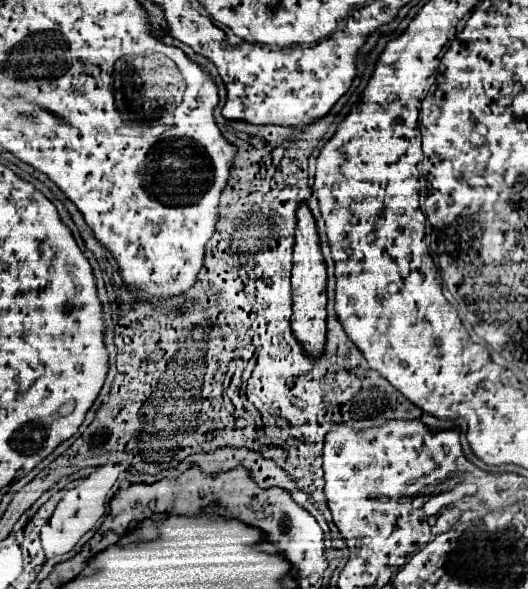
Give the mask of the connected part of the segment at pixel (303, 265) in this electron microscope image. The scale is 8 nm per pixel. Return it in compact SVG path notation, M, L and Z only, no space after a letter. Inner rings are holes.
M305 203L297 211L291 285L293 285L291 331L309 357L321 357L321 353L325 349L325 339L327 339L327 323L325 323L325 319L327 319L327 311L325 311L325 305L327 305L327 295L325 295L327 269L325 269L323 255L321 255L321 247L319 247L319 235L315 231L315 219Z

